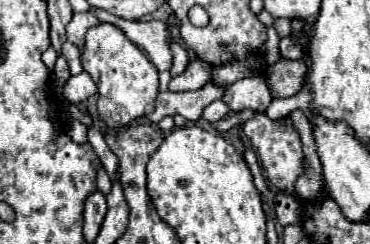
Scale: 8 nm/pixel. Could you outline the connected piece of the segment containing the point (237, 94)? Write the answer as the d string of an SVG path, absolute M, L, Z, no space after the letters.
M248 76L234 82L224 92L224 102L228 102L228 106L234 112L242 112L242 110L266 112L266 108L272 102L272 94L262 76Z

